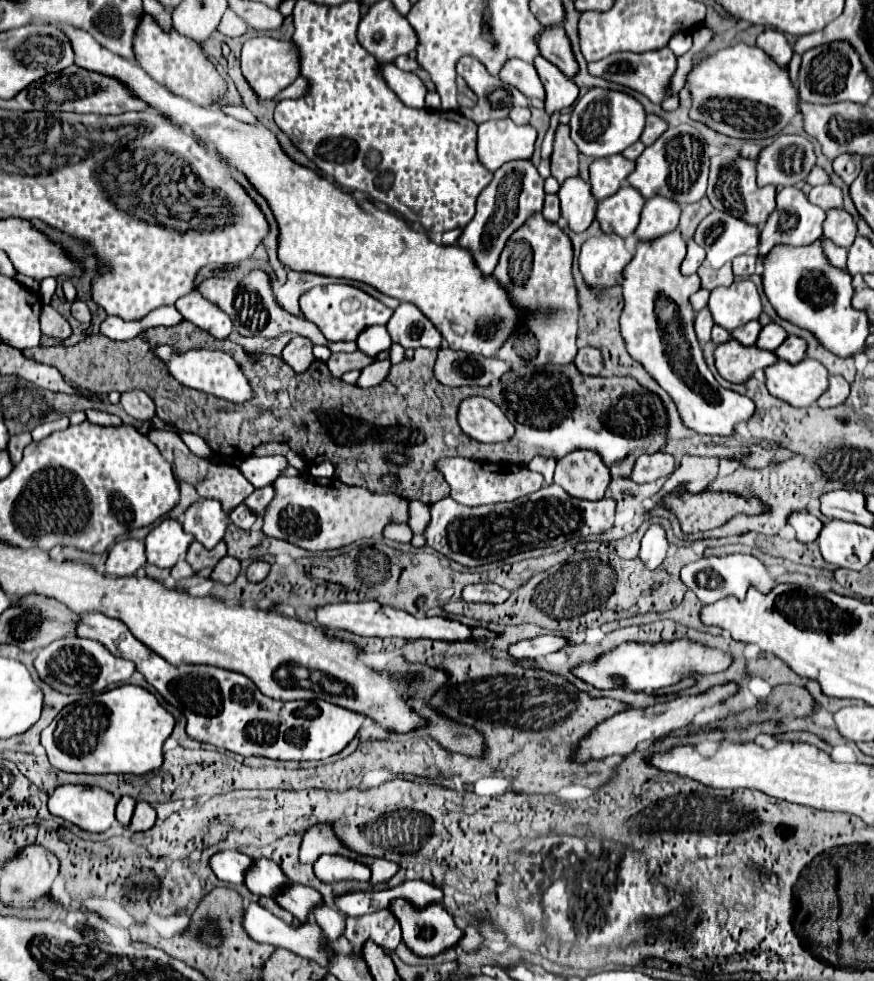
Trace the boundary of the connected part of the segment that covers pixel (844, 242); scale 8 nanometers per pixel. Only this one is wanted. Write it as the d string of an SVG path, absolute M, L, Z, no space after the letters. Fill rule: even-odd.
M832 208L826 212L824 236L836 246L850 248L856 238L856 222L844 208Z

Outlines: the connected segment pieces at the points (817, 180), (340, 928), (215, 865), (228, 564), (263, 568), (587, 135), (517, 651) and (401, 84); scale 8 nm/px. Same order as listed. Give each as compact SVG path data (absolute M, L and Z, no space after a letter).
M816 166L816 168L810 172L810 176L806 178L806 182L808 182L808 184L812 184L812 186L816 186L816 184L828 184L828 182L830 182L830 178L828 178L826 170L822 170L820 166Z
M320 904L316 910L314 910L314 918L316 922L320 924L320 928L324 930L324 934L332 940L332 938L340 938L344 936L344 920L340 918L338 910L336 908L330 908L326 904Z
M226 850L226 852L212 856L210 866L214 874L218 876L218 880L228 882L228 884L244 884L244 870L252 866L252 858L248 858L242 852Z
M224 556L212 570L212 576L214 580L222 580L224 584L230 584L236 576L240 574L240 562L232 556Z
M254 560L254 562L250 562L250 566L246 570L246 578L252 580L252 582L260 582L268 574L268 570L270 570L270 564L268 562Z
M590 88L582 98L578 98L572 118L570 118L570 136L578 150L590 158L604 158L624 152L632 146L644 130L646 112L644 106L630 94L608 88Z
M546 634L546 636L538 636L538 638L532 638L532 640L522 640L514 646L510 646L510 654L514 654L516 658L540 658L548 652L554 652L554 650L560 650L568 644L568 640L564 636L552 636L552 634Z
M380 64L380 76L406 106L424 108L426 86L414 72L402 72L394 64Z

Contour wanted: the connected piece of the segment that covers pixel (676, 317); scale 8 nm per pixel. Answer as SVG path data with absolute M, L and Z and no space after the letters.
M678 228L672 230L672 234L654 238L652 242L638 242L636 254L622 274L626 308L620 318L620 328L630 356L638 360L648 370L648 374L674 398L682 422L688 428L698 434L730 436L736 424L748 422L752 418L754 402L748 396L722 388L702 356L702 348L694 332L694 310L688 302L690 294L700 290L700 278L694 272L702 262L704 248L700 248L694 238L684 242Z

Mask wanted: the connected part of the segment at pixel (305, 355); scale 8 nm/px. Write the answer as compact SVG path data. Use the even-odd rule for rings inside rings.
M294 336L282 350L282 358L284 362L296 372L304 372L312 360L314 360L314 354L312 354L312 342L308 342L308 338L302 338L302 336Z

